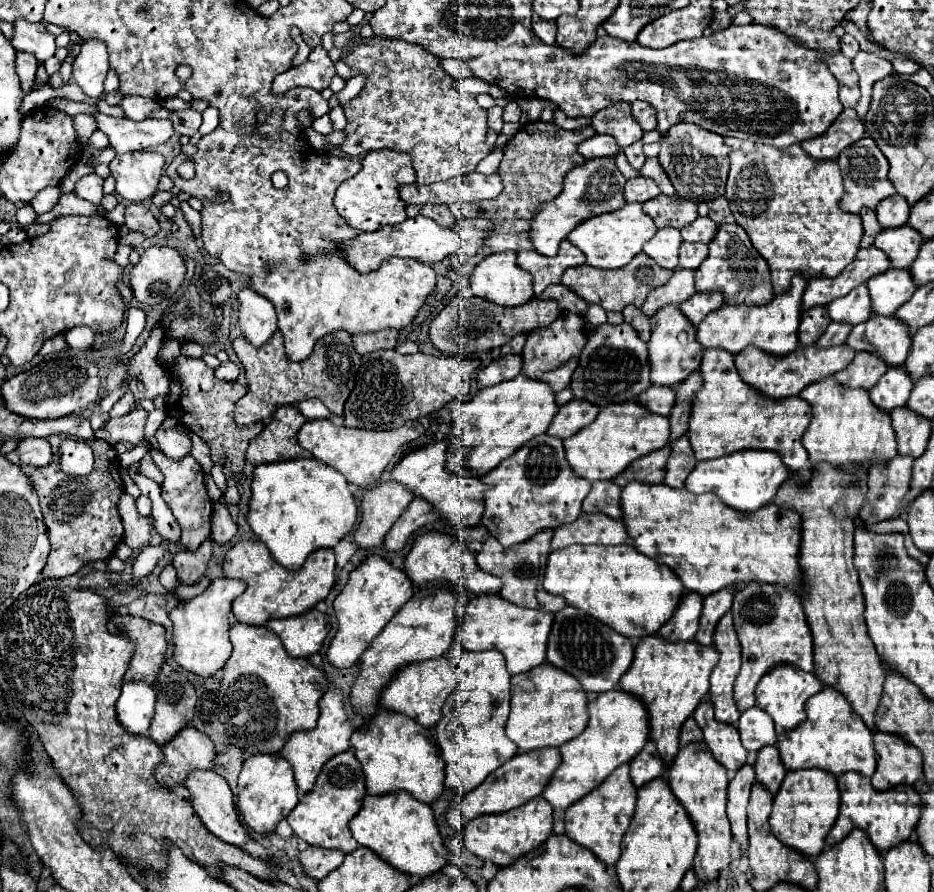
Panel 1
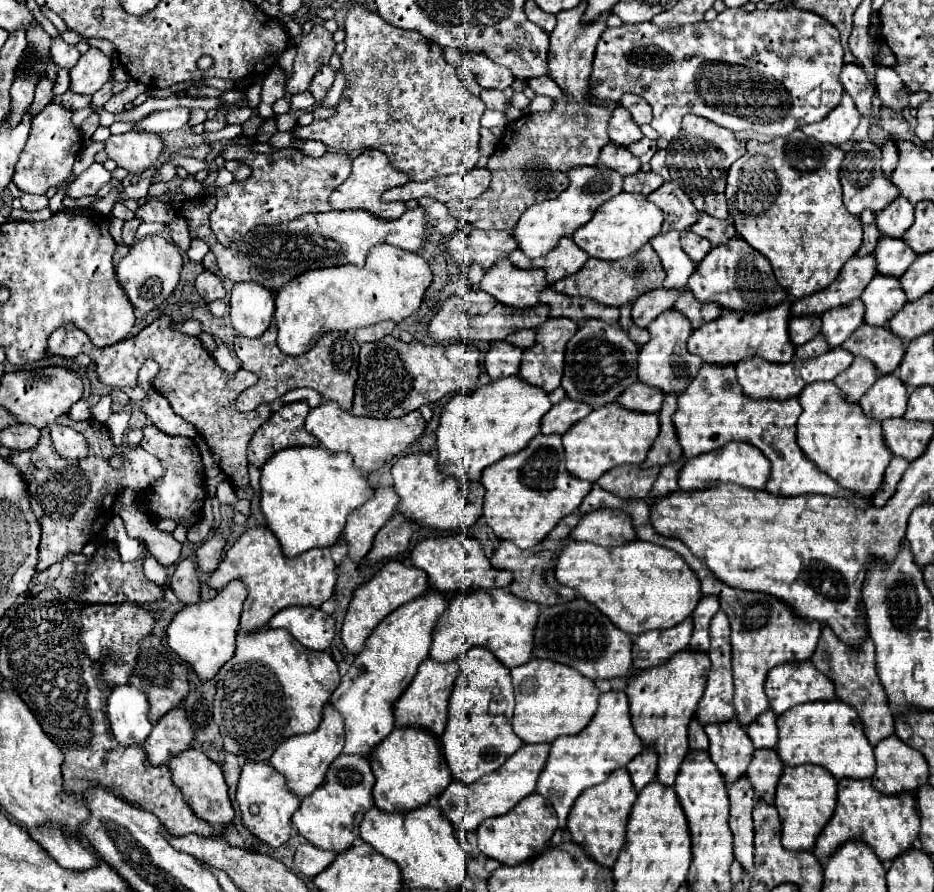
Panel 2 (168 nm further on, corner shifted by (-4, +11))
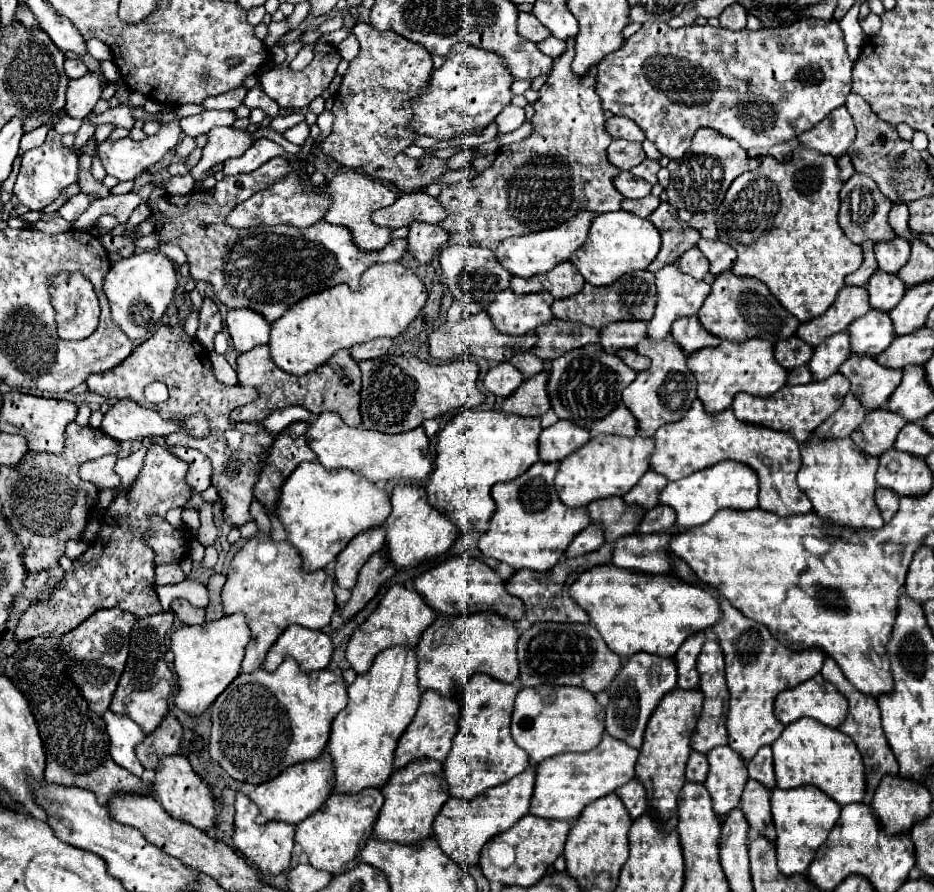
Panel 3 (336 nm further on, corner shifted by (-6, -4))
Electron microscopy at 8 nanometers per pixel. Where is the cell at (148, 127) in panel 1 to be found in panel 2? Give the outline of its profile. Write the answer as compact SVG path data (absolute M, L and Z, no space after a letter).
M173 108L173 110L163 110L163 112L151 112L143 120L135 122L137 132L153 132L153 134L163 134L171 130L179 130L183 124L189 120L189 108Z

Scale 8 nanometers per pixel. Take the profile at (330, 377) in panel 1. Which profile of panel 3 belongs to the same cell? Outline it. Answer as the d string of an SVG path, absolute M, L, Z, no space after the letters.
M259 345L237 357L237 375L239 375L239 383L255 387L259 391L259 397L257 397L257 401L231 411L231 421L257 421L259 423L267 415L271 415L275 409L283 409L289 405L301 405L315 415L319 415L323 411L335 411L351 427L357 427L361 423L361 415L359 415L361 371L359 371L357 361L351 357L351 353L347 349L337 351L319 369L315 369L303 377L295 377L295 375L281 371L271 361L267 345Z

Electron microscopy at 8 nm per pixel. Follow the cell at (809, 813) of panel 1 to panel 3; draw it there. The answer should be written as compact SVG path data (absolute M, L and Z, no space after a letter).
M799 787L795 791L775 789L771 793L771 817L777 829L777 841L775 841L777 865L783 875L795 875L807 871L817 849L825 843L829 831L837 823L839 813L841 813L839 803L827 799L827 795L823 795L823 791L819 791L817 787Z

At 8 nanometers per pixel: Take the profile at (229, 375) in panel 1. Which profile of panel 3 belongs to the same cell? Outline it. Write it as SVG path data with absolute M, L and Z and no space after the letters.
M209 353L209 359L211 359L211 363L213 363L213 371L215 371L215 377L221 381L221 383L225 383L225 385L237 385L237 373L235 373L235 369L227 363L227 359L223 357L223 355L219 355L219 353Z

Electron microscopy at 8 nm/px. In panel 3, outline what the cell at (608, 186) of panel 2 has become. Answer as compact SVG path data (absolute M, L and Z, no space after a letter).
M581 211L579 215L575 215L575 219L563 223L555 229L539 231L539 233L531 233L531 235L523 235L523 237L509 237L497 245L495 259L499 263L503 263L503 267L507 267L517 277L529 279L535 275L543 275L543 273L551 271L555 265L567 261L571 257L571 253L577 251L587 241L591 219L593 219L593 215L589 211Z

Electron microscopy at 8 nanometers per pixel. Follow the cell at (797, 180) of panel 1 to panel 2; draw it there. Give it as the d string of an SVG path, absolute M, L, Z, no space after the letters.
M801 130L787 138L775 138L767 144L749 140L745 154L729 168L727 174L727 206L735 222L737 234L745 238L771 262L777 282L791 298L803 298L821 288L827 288L841 272L843 264L857 254L863 240L863 226L859 216L851 216L841 200L839 168L841 148L821 144Z

